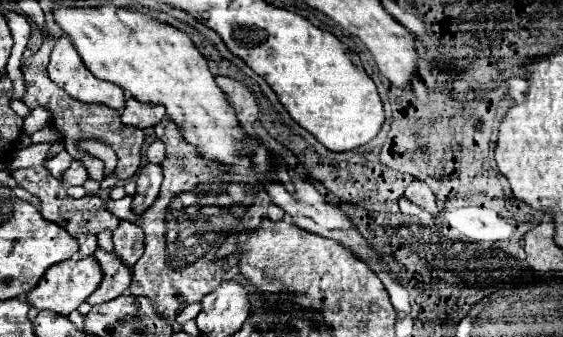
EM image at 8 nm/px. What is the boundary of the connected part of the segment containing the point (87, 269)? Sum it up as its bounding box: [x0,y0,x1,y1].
[28,256,102,316]

